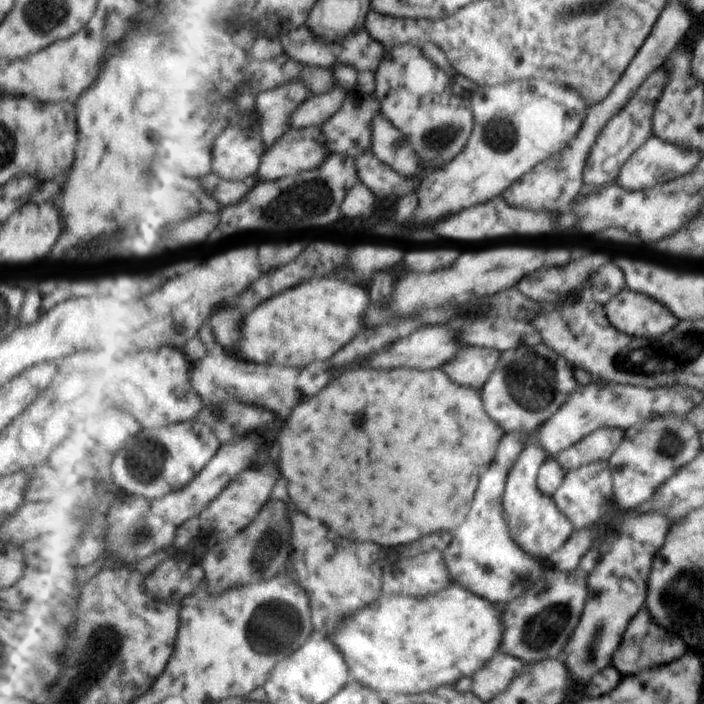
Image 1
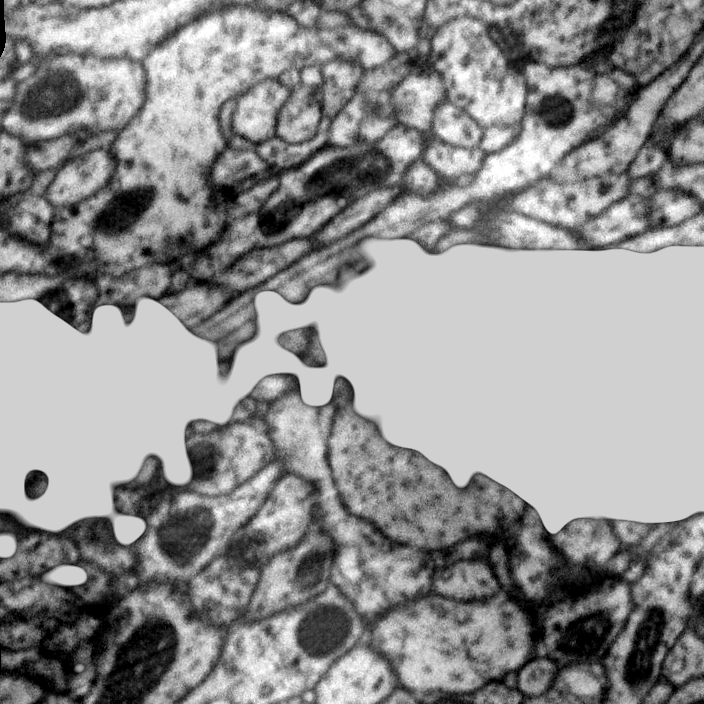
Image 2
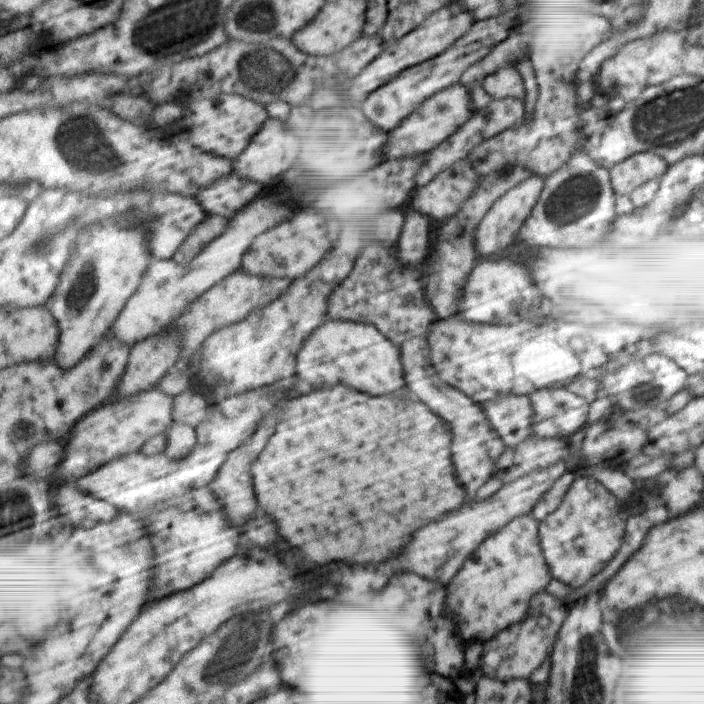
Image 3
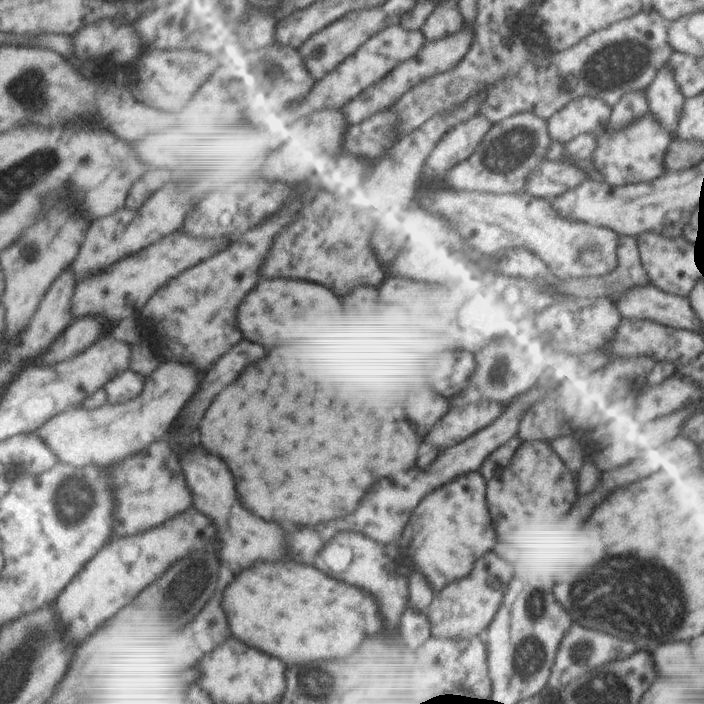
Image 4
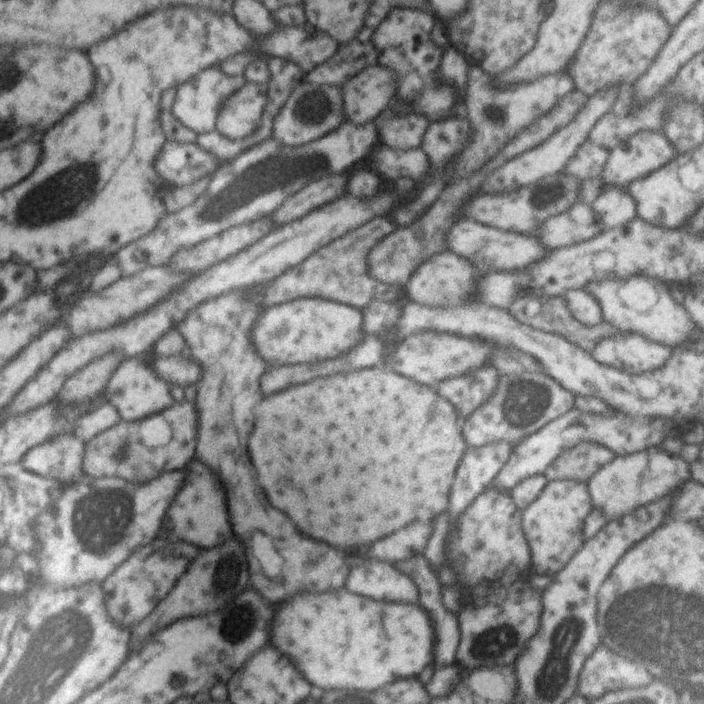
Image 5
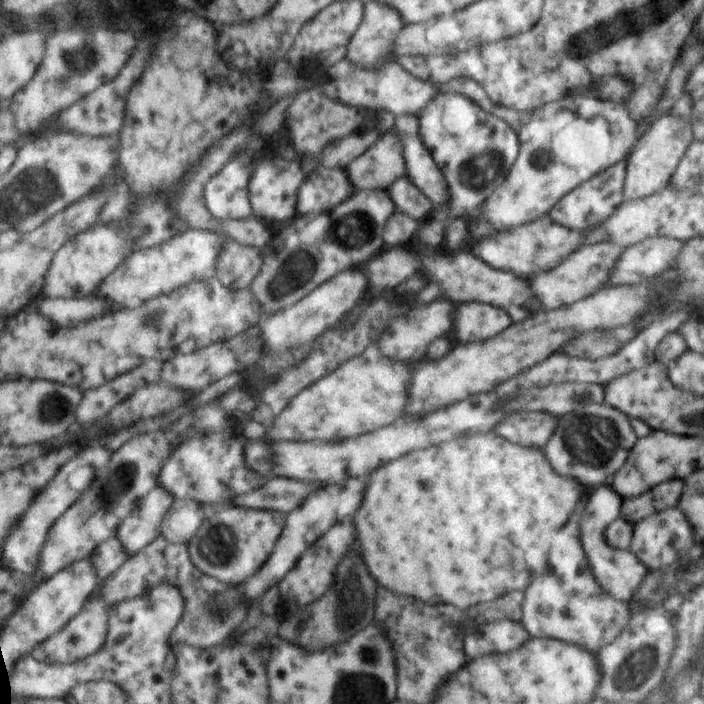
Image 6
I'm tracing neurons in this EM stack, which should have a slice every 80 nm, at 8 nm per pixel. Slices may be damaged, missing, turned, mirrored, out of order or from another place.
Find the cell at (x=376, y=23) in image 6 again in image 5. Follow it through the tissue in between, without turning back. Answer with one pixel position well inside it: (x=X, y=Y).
(x=339, y=7)

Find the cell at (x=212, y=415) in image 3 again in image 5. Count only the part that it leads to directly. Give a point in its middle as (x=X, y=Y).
(x=140, y=452)

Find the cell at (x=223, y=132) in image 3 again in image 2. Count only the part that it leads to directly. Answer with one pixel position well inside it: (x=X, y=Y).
(x=256, y=115)

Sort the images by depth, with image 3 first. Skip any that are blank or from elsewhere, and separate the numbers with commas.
3, 4, 5, 2, 1, 6

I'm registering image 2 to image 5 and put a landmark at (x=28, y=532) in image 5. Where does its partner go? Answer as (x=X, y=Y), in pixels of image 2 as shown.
(x=108, y=549)

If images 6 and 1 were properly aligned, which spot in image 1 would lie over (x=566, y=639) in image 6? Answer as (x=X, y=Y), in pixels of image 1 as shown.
(x=485, y=587)

